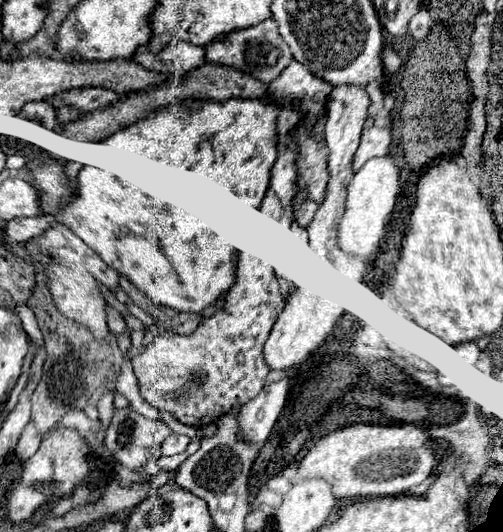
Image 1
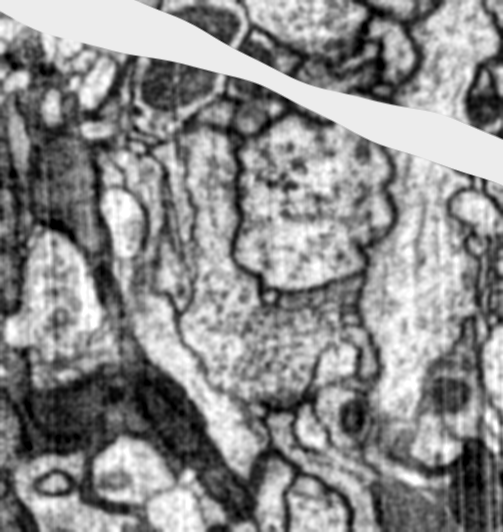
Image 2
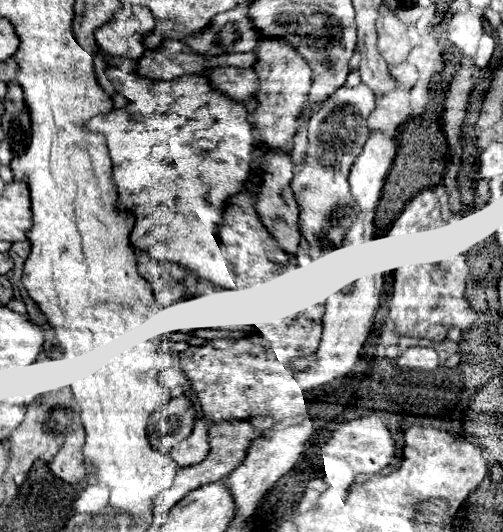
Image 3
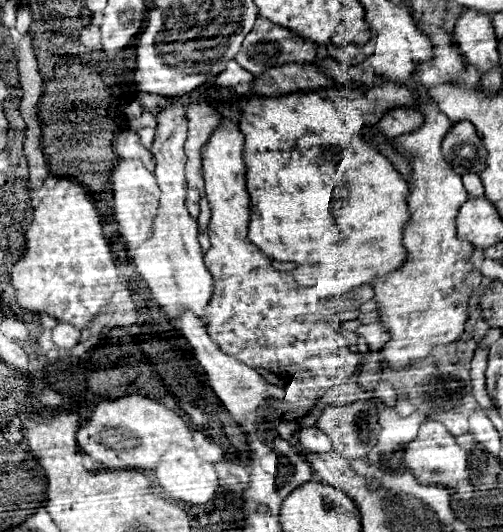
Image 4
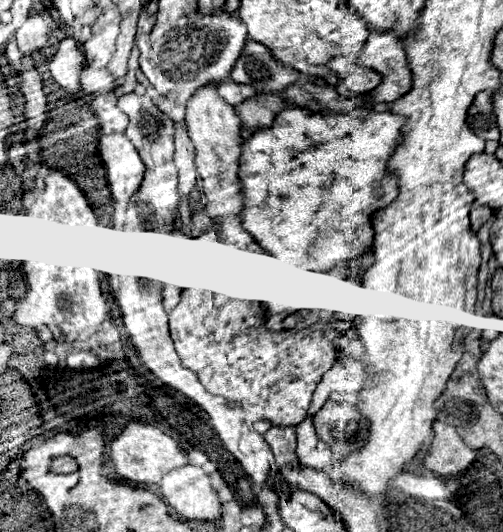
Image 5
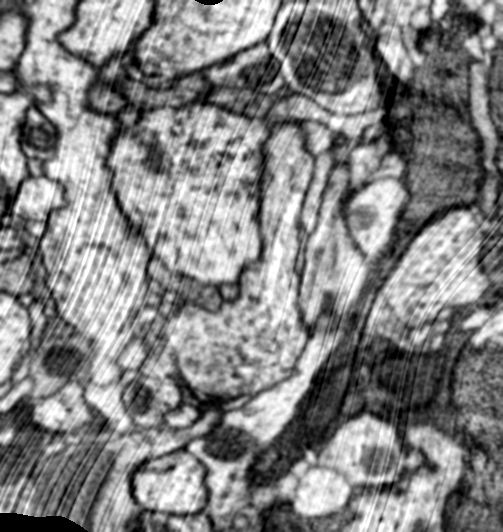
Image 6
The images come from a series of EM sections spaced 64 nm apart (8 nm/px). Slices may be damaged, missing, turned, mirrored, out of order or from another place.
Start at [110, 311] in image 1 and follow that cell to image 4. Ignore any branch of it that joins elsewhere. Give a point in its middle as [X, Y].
[376, 334]

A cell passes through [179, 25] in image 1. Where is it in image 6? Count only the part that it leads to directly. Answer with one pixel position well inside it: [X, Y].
[211, 12]

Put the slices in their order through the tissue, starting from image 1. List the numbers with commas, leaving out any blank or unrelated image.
1, 4, 6, 2, 5, 3

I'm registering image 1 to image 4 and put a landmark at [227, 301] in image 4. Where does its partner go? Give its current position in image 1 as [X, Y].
[258, 342]

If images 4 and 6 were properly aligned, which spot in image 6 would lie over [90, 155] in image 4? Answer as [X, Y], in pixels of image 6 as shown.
[433, 182]

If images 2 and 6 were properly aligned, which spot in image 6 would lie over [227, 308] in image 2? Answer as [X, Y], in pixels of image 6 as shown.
[272, 311]

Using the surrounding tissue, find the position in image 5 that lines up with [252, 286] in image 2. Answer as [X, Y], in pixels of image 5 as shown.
[257, 313]

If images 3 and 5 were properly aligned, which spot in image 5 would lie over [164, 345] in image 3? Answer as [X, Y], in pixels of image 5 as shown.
[346, 344]

